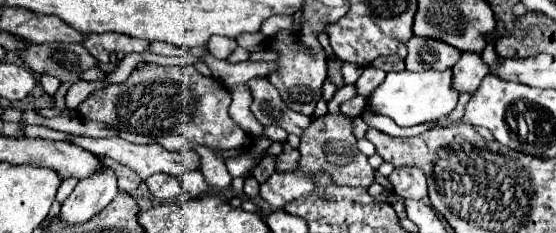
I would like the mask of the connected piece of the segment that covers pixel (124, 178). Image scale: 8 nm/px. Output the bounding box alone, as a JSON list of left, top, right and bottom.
[98,155,142,192]

